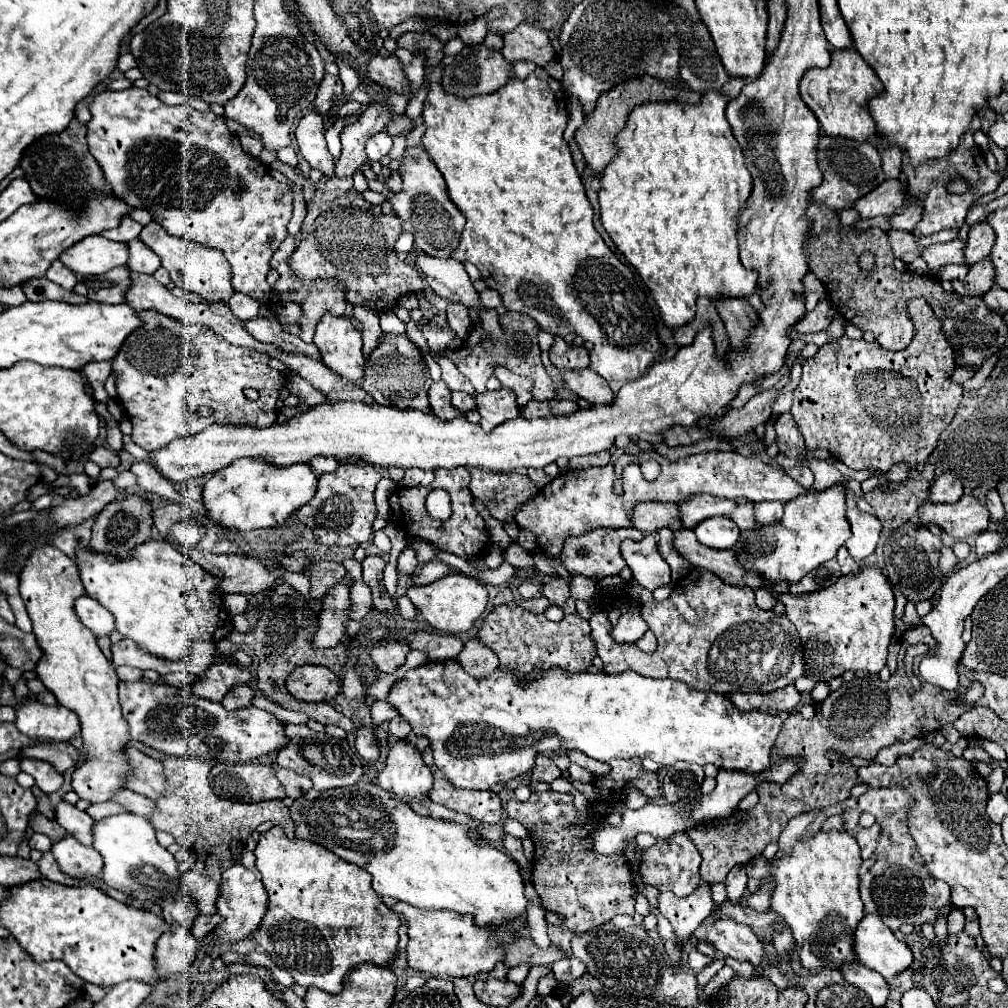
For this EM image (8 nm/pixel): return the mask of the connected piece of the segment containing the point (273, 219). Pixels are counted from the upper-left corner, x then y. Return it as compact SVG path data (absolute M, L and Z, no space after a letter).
M129 87L125 91L105 91L93 97L93 101L89 103L89 111L91 111L91 121L87 123L89 131L87 131L87 143L91 149L91 155L99 161L107 183L113 189L113 195L127 203L133 209L145 209L151 213L151 217L169 233L169 235L177 235L183 237L187 241L197 241L203 245L209 245L213 249L219 249L225 253L229 265L231 265L231 273L233 273L233 289L247 293L251 297L267 299L271 295L271 285L267 283L267 273L269 273L269 259L275 253L275 249L279 247L279 243L287 237L287 223L291 219L291 209L293 209L293 193L289 185L283 185L279 181L275 181L269 173L269 169L255 157L247 155L239 143L239 139L235 135L229 133L227 125L223 119L219 119L217 115L213 115L211 111L203 113L203 111L195 111L191 105L173 105L167 107L163 101L159 101L157 97L153 97L147 89L137 89L137 87Z

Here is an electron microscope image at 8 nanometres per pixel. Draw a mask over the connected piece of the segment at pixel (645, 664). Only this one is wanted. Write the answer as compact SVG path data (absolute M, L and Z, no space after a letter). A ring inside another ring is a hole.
M691 569L685 579L681 579L673 593L665 601L653 601L641 608L641 616L654 632L658 645L655 653L641 653L637 645L617 645L609 637L609 619L607 615L595 613L589 619L591 637L597 643L597 655L603 659L605 673L623 673L633 669L635 673L651 679L675 679L683 681L689 687L699 691L731 693L731 691L753 691L753 693L771 693L793 683L803 675L803 649L799 647L799 637L795 625L787 621L785 615L775 615L773 611L763 611L755 605L755 591L751 587L733 587L723 583L715 573L707 569Z

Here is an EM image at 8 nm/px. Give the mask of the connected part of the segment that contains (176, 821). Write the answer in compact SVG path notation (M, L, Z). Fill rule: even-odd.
M167 757L163 759L163 765L167 773L167 797L163 797L163 801L157 801L159 813L151 817L151 823L155 823L157 831L171 833L181 847L197 855L195 867L189 873L185 873L181 883L185 883L187 895L191 895L191 899L197 901L199 913L215 915L221 891L221 873L225 867L241 863L241 841L249 839L249 835L263 821L281 823L285 833L293 833L295 827L289 817L289 809L279 799L261 803L231 803L217 797L207 783L209 765L205 763L205 759Z

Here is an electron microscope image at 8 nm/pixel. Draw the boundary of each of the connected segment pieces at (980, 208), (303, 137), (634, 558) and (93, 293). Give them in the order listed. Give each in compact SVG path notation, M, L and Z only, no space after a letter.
M987 203L987 205L973 205L969 211L967 211L967 217L965 217L965 223L969 227L985 221L985 217L995 209L995 203Z
M307 111L295 129L295 137L299 143L299 153L301 157L313 167L319 169L323 175L331 177L335 169L335 159L327 151L327 143L323 137L323 115L313 111Z
M645 535L641 541L627 539L621 545L621 553L633 571L633 579L645 589L655 591L657 587L671 585L671 567L659 555L653 535Z
M119 267L103 275L83 275L75 285L75 293L99 303L123 303L123 293L129 283L129 269Z

